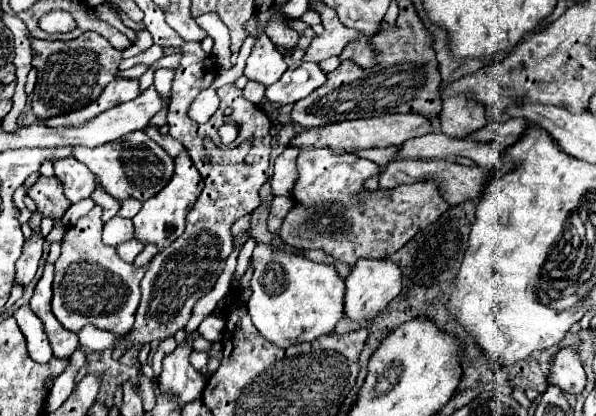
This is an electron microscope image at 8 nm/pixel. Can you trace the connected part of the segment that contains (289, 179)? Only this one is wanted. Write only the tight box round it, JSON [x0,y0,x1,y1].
[272,148,298,196]

